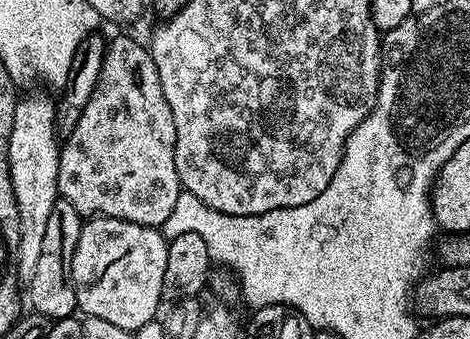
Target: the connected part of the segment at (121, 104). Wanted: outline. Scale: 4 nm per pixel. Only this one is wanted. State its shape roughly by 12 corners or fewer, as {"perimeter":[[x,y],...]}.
{"perimeter":[[108,42],[62,202],[162,228],[181,190],[157,65]]}

